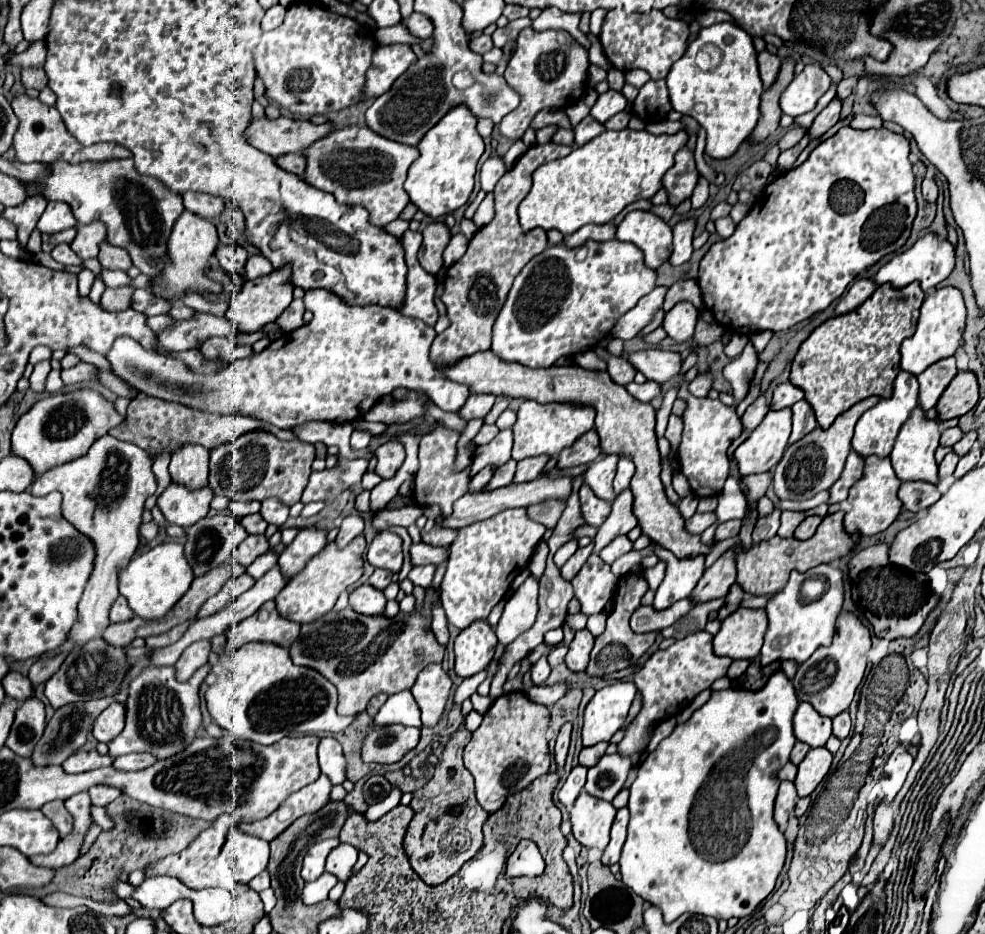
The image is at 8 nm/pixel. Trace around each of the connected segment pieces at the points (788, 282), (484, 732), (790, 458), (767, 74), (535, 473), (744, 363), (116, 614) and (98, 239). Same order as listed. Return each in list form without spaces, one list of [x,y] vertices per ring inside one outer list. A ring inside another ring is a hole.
[[[841,127],[835,135],[831,135],[829,139],[825,139],[817,149],[813,149],[813,153],[809,155],[809,159],[805,163],[801,163],[799,167],[787,171],[785,175],[777,175],[773,183],[769,183],[755,199],[751,211],[747,213],[747,217],[737,225],[735,233],[727,239],[721,239],[717,243],[713,243],[709,247],[709,251],[703,255],[701,263],[699,263],[699,287],[703,293],[703,303],[705,307],[713,313],[715,323],[729,327],[725,329],[727,333],[743,333],[743,335],[751,335],[755,331],[763,331],[763,329],[771,329],[775,333],[785,331],[793,325],[797,325],[799,321],[809,319],[811,315],[815,315],[817,311],[827,309],[835,299],[841,297],[841,293],[845,291],[845,287],[867,267],[871,267],[873,263],[877,263],[881,257],[899,251],[911,231],[911,223],[915,219],[917,213],[917,203],[915,203],[915,193],[913,193],[913,165],[909,161],[909,141],[899,135],[893,133],[885,127],[881,129],[853,129],[853,127]]]
[[[523,691],[501,695],[483,715],[481,727],[465,745],[463,763],[475,777],[477,801],[487,813],[495,813],[507,801],[509,795],[529,787],[537,777],[549,771],[551,767],[551,755],[547,745],[549,721],[551,711],[545,705],[527,699]]]
[[[873,395],[873,397],[867,397],[867,399],[859,401],[859,403],[855,403],[855,407],[851,407],[843,415],[839,415],[829,429],[815,427],[803,439],[789,445],[783,459],[779,461],[779,469],[775,469],[775,479],[773,479],[775,495],[779,499],[805,501],[805,499],[811,499],[813,495],[817,495],[819,491],[829,489],[839,479],[839,475],[843,471],[843,465],[845,465],[845,459],[847,459],[849,451],[851,451],[851,439],[853,439],[855,423],[859,421],[859,417],[867,409],[877,405],[879,399],[881,397]]]
[[[761,51],[757,55],[757,63],[759,63],[759,73],[761,73],[761,81],[763,81],[763,87],[769,89],[777,75],[779,75],[779,69],[781,69],[781,59],[769,51]]]
[[[539,455],[539,457],[527,457],[517,465],[517,473],[515,473],[515,483],[521,481],[533,481],[535,477],[539,477],[539,473],[543,471],[543,467],[547,465],[551,457],[547,455]]]
[[[751,341],[746,344],[739,359],[728,363],[724,370],[723,376],[732,382],[733,397],[739,404],[747,395],[749,382],[753,378],[756,367],[758,365],[758,354]]]
[[[119,595],[119,597],[117,597],[117,601],[115,601],[115,603],[113,603],[113,607],[111,607],[109,617],[111,617],[111,621],[113,621],[113,623],[119,623],[119,621],[131,621],[131,619],[135,617],[135,613],[131,611],[131,607],[129,607],[127,599],[123,599],[123,597]]]
[[[89,223],[87,227],[79,225],[77,237],[73,239],[71,247],[81,257],[81,261],[87,261],[99,255],[99,247],[105,239],[107,239],[107,227],[103,223]]]

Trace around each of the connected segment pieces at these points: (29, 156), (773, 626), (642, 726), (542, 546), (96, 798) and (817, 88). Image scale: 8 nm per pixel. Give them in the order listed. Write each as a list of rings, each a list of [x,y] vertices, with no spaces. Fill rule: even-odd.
[[[27,95],[17,97],[13,103],[13,111],[19,119],[19,129],[13,137],[13,147],[15,147],[15,161],[19,163],[55,163],[55,161],[67,161],[67,163],[99,163],[99,161],[109,161],[109,159],[121,159],[121,157],[131,157],[131,151],[125,147],[119,147],[117,143],[95,143],[91,147],[81,145],[67,129],[65,123],[61,121],[61,115],[55,107],[39,103],[39,99],[31,99]]]
[[[827,563],[817,565],[805,573],[793,571],[789,577],[789,583],[785,585],[783,591],[771,595],[769,603],[767,603],[767,615],[769,615],[769,629],[765,635],[765,645],[761,649],[761,665],[769,665],[777,659],[795,659],[797,663],[803,663],[811,657],[811,653],[819,647],[819,645],[827,645],[831,643],[833,635],[835,635],[835,619],[843,607],[843,577],[845,571],[831,567]],[[807,577],[827,577],[829,581],[829,589],[815,601],[811,603],[803,603],[801,601],[801,585]]]
[[[707,631],[691,633],[685,639],[675,641],[669,649],[655,651],[645,661],[641,671],[635,673],[633,681],[635,681],[637,689],[643,693],[643,707],[641,707],[639,715],[633,719],[633,723],[627,727],[627,733],[625,733],[623,741],[619,743],[617,751],[623,755],[635,755],[635,753],[643,751],[649,743],[651,727],[655,727],[663,719],[683,711],[695,699],[697,693],[701,693],[703,689],[709,689],[715,679],[723,677],[731,663],[733,663],[733,659],[719,657],[713,653],[713,635]]]
[[[543,539],[543,541],[535,547],[535,553],[533,553],[533,559],[531,559],[531,565],[529,565],[529,571],[531,571],[537,579],[543,575],[547,555],[549,555],[549,545],[547,545],[547,541]]]
[[[99,785],[99,787],[93,787],[93,789],[89,791],[89,795],[91,795],[91,803],[93,803],[93,805],[105,807],[105,805],[111,803],[113,799],[117,799],[117,797],[121,795],[121,791],[115,789],[115,787],[103,787],[103,785]]]
[[[819,63],[805,65],[805,69],[795,75],[791,85],[781,95],[781,109],[783,113],[797,117],[801,113],[811,111],[817,101],[827,93],[831,85],[831,77]]]

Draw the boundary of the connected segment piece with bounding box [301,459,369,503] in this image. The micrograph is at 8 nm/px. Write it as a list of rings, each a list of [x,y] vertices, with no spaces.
[[[341,459],[339,465],[333,469],[323,469],[315,471],[303,491],[301,501],[333,501],[337,499],[345,489],[355,487],[361,483],[363,473],[367,471],[367,459]]]

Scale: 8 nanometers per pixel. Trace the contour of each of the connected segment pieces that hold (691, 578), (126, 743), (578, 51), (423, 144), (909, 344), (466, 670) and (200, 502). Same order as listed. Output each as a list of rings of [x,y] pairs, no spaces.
[[[657,547],[655,555],[667,563],[667,571],[665,571],[663,583],[659,585],[659,589],[655,593],[653,607],[667,609],[675,601],[691,595],[691,591],[695,589],[697,581],[701,579],[703,571],[705,571],[705,555],[677,559],[671,551],[667,551],[663,547]]]
[[[203,665],[189,681],[179,681],[175,667],[149,667],[143,675],[135,677],[129,685],[127,723],[123,733],[109,743],[109,755],[119,757],[127,753],[151,753],[163,761],[185,751],[197,737],[197,729],[203,721],[199,709],[199,687],[207,673],[209,665]]]
[[[533,27],[523,29],[517,37],[517,49],[505,69],[505,81],[513,91],[519,93],[521,105],[499,123],[501,135],[517,141],[523,137],[525,129],[539,111],[549,107],[565,109],[575,105],[585,93],[589,65],[589,51],[567,31],[535,31]]]
[[[453,107],[427,135],[419,141],[421,157],[411,165],[405,191],[411,203],[415,203],[423,213],[431,217],[441,217],[453,213],[457,207],[465,205],[475,183],[477,161],[483,155],[483,139],[477,133],[477,117],[469,107]]]
[[[939,287],[935,293],[927,295],[921,305],[921,315],[917,323],[917,331],[911,339],[905,339],[901,345],[901,369],[913,375],[923,373],[931,363],[955,355],[957,347],[961,345],[963,329],[965,329],[965,301],[959,289],[955,287]]]
[[[483,619],[473,621],[455,639],[455,673],[459,677],[469,677],[483,671],[493,659],[495,645],[495,629]]]
[[[169,483],[167,489],[157,497],[157,507],[165,515],[167,523],[189,527],[209,513],[211,499],[211,487],[187,489],[181,483]]]

